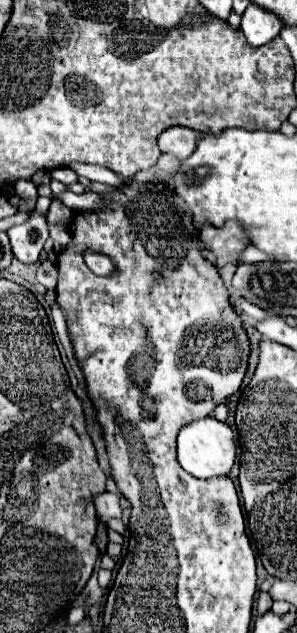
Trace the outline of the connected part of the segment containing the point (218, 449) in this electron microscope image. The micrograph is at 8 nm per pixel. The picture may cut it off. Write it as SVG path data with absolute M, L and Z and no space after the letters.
M208 416L204 420L186 426L178 434L178 462L180 466L198 478L212 478L212 476L226 476L234 462L236 462L238 448L235 438L236 432L228 424Z

